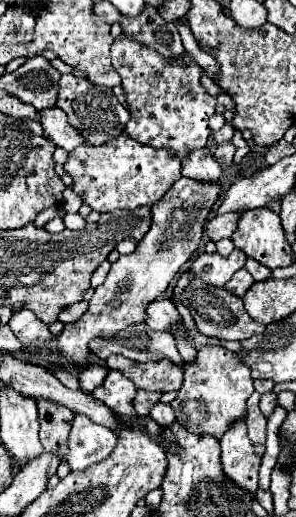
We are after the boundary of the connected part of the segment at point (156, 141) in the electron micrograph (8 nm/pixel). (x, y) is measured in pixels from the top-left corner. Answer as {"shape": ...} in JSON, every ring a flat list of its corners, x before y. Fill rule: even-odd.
{"shape":[[121,34,111,44,111,64,121,76,127,108,131,120,125,132,151,148,171,148,183,160,191,150,205,148,209,140,209,116,215,114,215,98,201,86,203,68,193,56,183,54,179,58,163,58,155,50]]}

